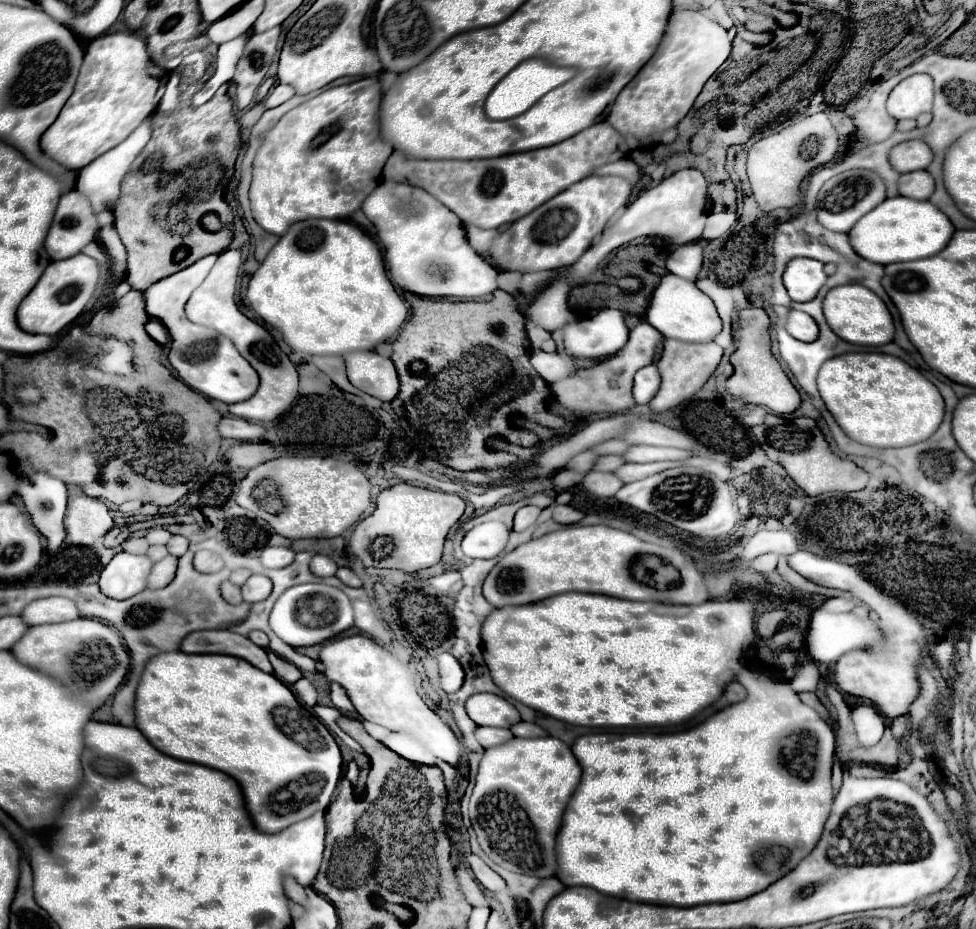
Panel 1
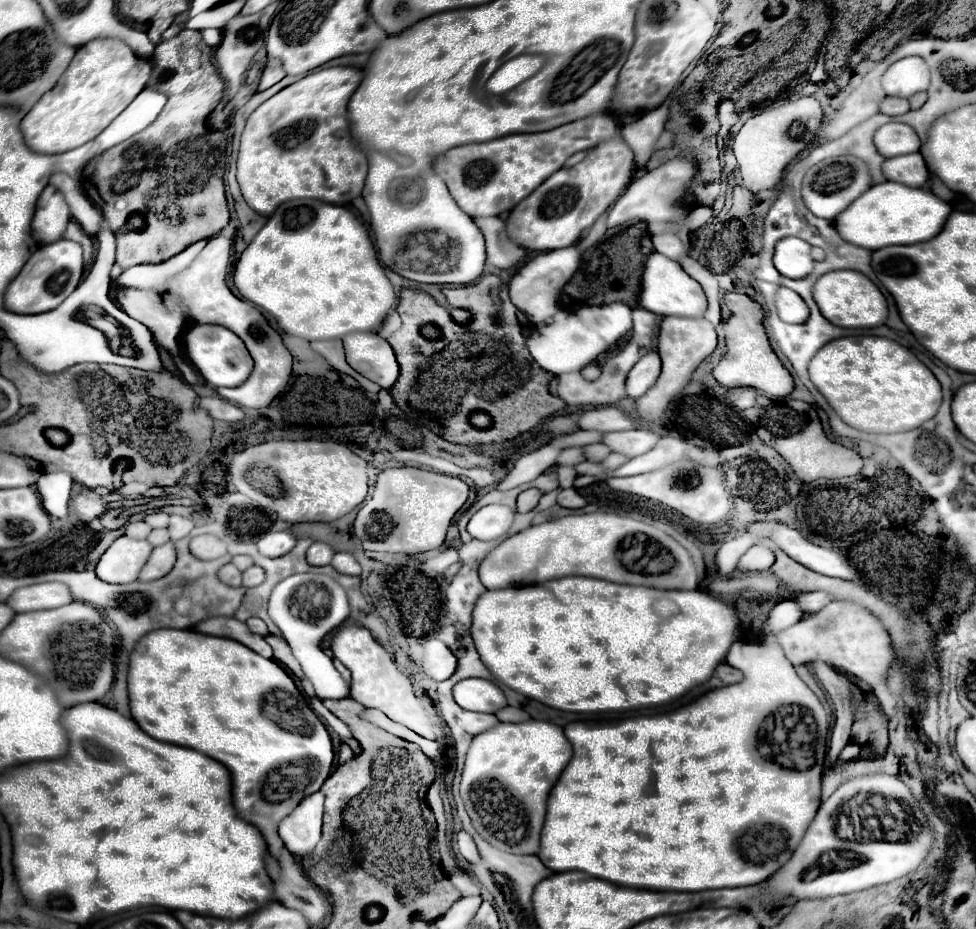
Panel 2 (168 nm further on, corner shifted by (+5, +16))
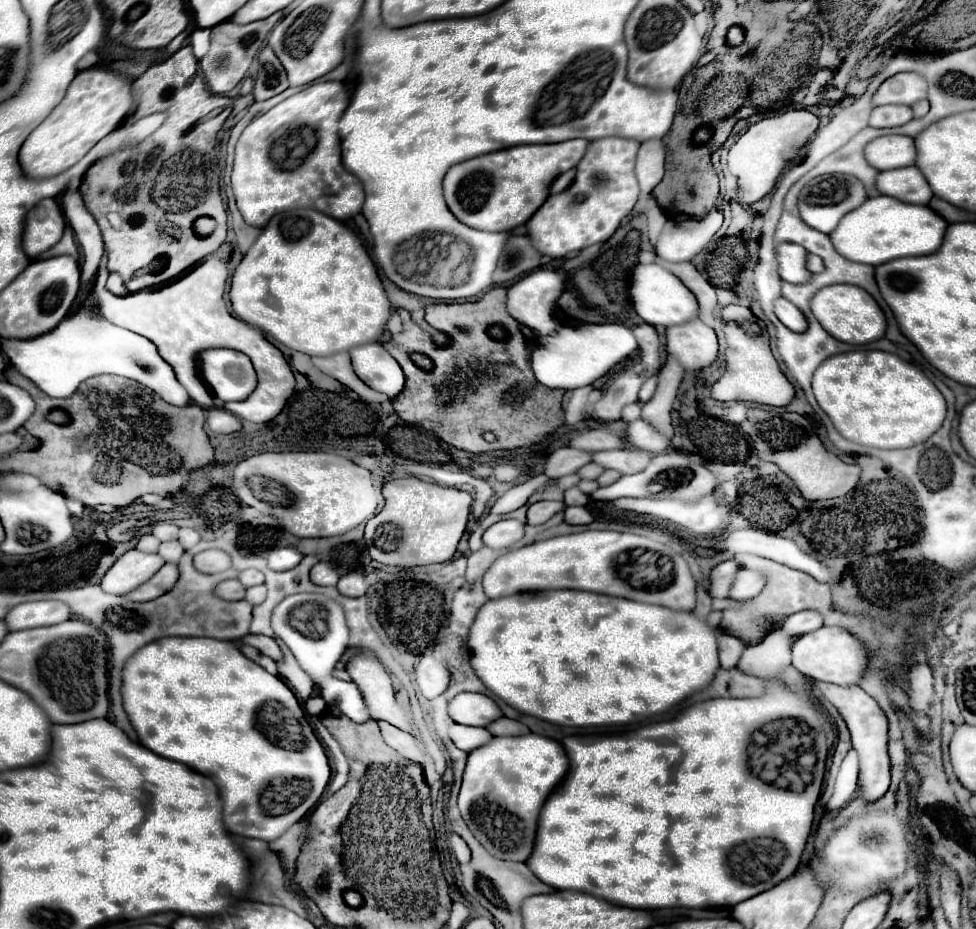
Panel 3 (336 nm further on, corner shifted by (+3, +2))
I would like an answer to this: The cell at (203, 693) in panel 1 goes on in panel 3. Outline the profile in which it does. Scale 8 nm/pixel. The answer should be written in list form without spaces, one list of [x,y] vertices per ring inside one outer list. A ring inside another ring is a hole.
[[[169,636],[149,642],[127,658],[123,666],[121,696],[123,708],[145,748],[163,758],[187,764],[199,774],[211,778],[215,786],[221,782],[219,796],[223,802],[223,822],[231,834],[237,830],[241,836],[253,834],[253,838],[271,842],[317,804],[329,782],[329,764],[295,694],[279,676],[269,674],[259,664],[245,658],[239,650],[241,644],[241,640],[191,636]],[[267,700],[283,700],[285,708],[297,712],[297,722],[305,736],[305,746],[301,750],[283,750],[271,744],[255,728],[257,712]],[[275,778],[301,778],[311,784],[309,794],[297,802],[295,812],[261,814],[257,826],[247,826],[247,802],[253,802],[253,798],[257,798],[255,794],[265,792]],[[237,822],[245,822],[245,826],[237,826]]]

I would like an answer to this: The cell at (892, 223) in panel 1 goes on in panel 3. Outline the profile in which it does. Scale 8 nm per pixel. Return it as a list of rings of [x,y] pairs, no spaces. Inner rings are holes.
[[[875,196],[867,198],[867,202],[863,202],[859,208],[845,214],[839,226],[829,234],[829,238],[843,258],[879,266],[883,262],[891,262],[893,258],[937,252],[943,242],[945,230],[947,222],[929,206],[905,204],[891,196]]]

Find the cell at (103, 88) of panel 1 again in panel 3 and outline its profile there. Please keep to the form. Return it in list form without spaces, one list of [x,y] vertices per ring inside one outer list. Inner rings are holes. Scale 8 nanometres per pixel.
[[[89,68],[75,76],[63,102],[29,134],[19,150],[23,174],[33,180],[53,178],[77,164],[103,136],[113,132],[133,106],[131,82],[107,68]]]

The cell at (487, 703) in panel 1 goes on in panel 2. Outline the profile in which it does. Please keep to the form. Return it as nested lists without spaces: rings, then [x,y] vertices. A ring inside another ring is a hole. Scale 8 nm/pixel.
[[[467,678],[453,688],[455,702],[463,710],[475,712],[497,712],[507,706],[507,698],[499,686],[483,678]]]

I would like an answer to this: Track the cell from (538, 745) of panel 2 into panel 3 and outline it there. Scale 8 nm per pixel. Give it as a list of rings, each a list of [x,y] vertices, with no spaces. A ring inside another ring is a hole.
[[[539,734],[493,738],[467,758],[459,792],[461,816],[489,854],[501,860],[525,862],[533,850],[539,810],[567,774],[567,768],[569,760],[563,746],[551,738]]]

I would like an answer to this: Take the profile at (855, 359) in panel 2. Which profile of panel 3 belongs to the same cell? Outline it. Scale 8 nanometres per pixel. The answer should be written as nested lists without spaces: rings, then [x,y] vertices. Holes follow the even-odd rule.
[[[853,350],[827,358],[813,374],[813,394],[837,432],[869,448],[911,448],[941,428],[945,398],[911,362],[883,350]]]

